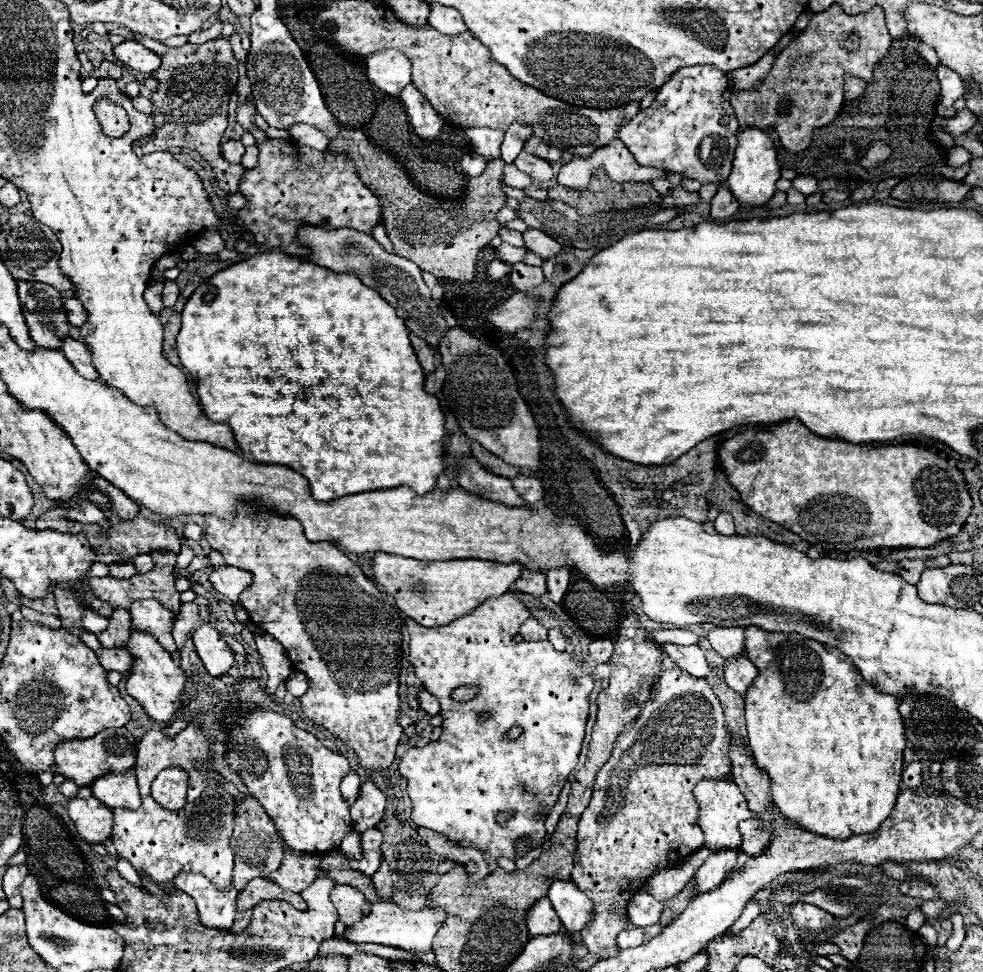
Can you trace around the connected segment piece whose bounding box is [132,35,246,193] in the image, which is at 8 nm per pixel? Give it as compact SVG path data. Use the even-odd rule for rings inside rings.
M136 35L136 41L144 43L150 51L154 51L160 59L162 65L158 71L154 71L154 79L160 83L160 89L152 95L152 103L154 103L154 119L156 119L156 131L152 133L152 137L148 139L138 139L132 147L136 155L148 155L154 151L176 151L176 149L196 149L202 155L206 155L206 161L212 165L214 175L218 179L218 185L226 191L226 193L236 193L238 185L240 185L240 177L244 175L244 165L232 165L228 161L224 161L224 157L220 155L220 139L224 135L224 129L228 125L228 99L236 89L236 81L238 81L238 61L230 49L228 37L218 37L214 41L208 41L206 45L192 45L186 43L182 49L172 49L166 47L164 43L152 41L148 37L140 37Z

